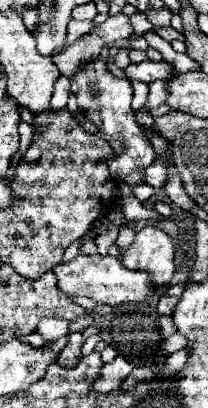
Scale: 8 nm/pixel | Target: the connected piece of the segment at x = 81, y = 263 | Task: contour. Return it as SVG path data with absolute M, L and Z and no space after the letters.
M77 255L71 263L59 263L57 269L53 269L59 281L59 289L65 295L83 295L93 299L95 303L103 305L121 305L129 301L143 301L153 295L157 289L157 283L149 277L145 271L129 271L121 265L117 257L111 255Z

